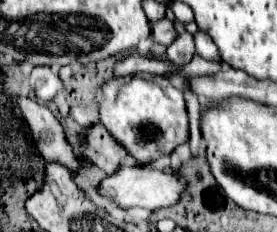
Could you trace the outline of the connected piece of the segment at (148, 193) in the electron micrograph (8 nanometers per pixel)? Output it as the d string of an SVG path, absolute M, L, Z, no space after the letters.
M136 163L132 167L122 167L118 169L114 175L106 177L100 183L100 193L104 197L110 197L116 205L128 209L128 207L140 207L140 209L148 209L148 211L156 211L162 207L170 207L174 203L180 201L182 193L186 191L188 181L180 175L180 173L166 173L160 169L146 169L144 165Z

